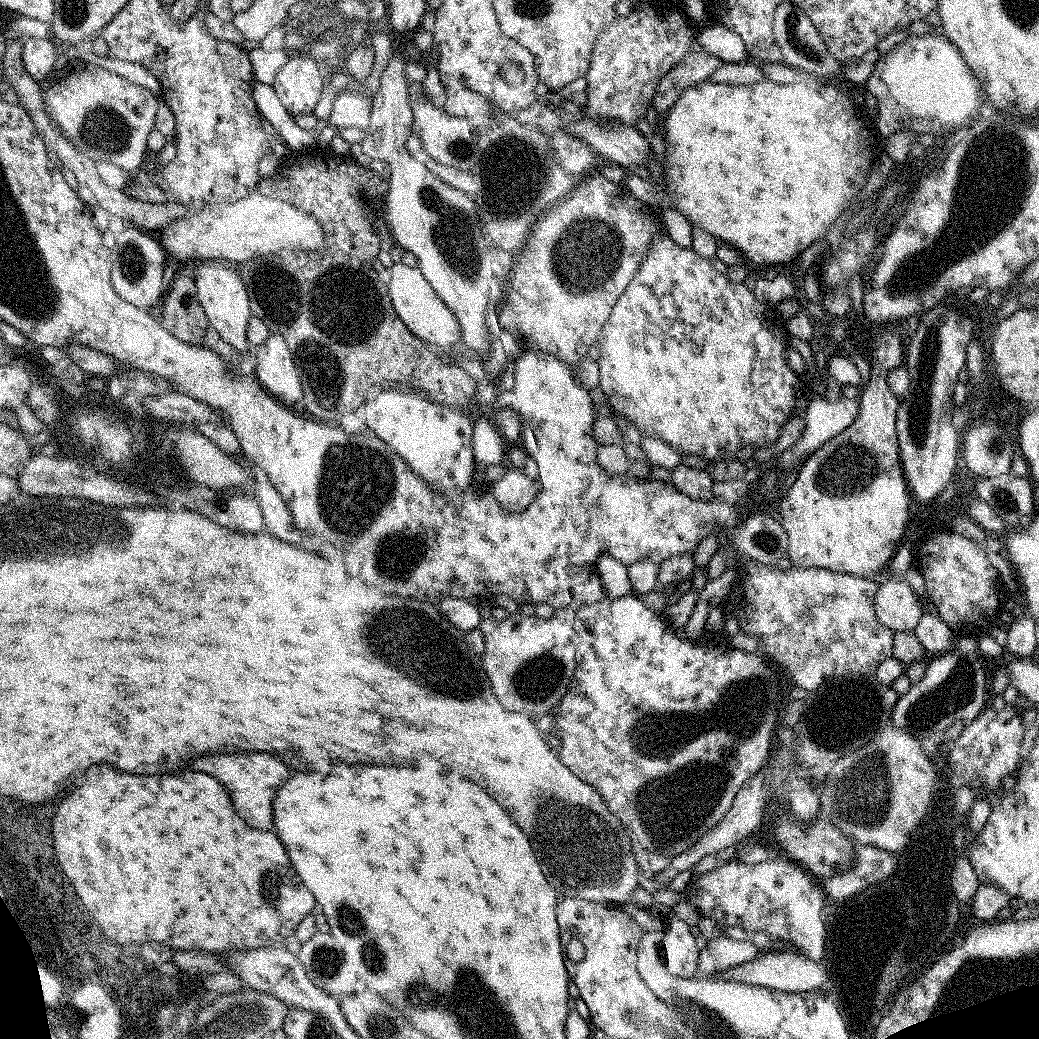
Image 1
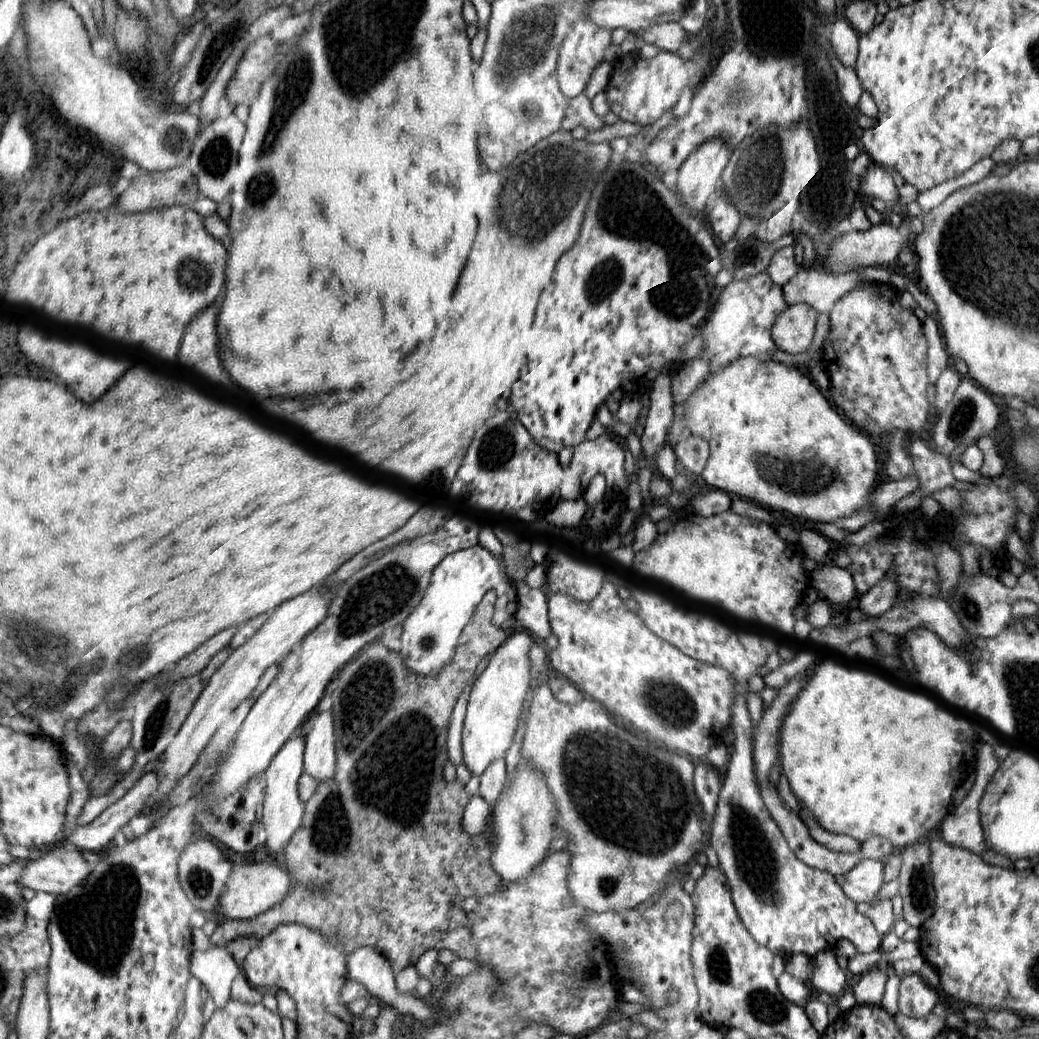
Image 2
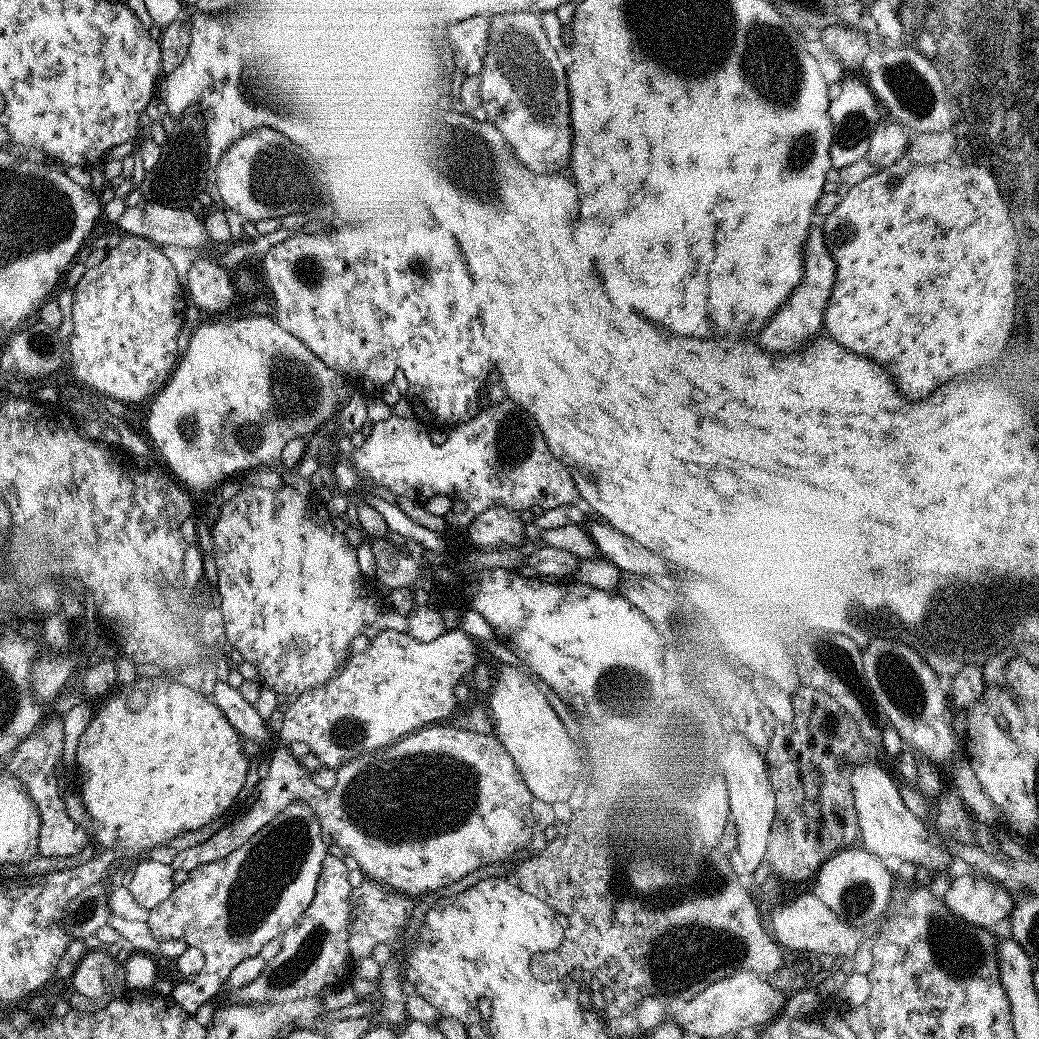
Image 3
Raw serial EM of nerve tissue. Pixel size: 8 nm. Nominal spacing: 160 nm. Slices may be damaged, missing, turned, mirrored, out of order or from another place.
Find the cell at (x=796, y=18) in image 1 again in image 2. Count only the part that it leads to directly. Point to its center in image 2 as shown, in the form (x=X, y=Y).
(x=914, y=878)

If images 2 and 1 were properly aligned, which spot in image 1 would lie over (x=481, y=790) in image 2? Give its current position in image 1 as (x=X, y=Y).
(x=402, y=253)

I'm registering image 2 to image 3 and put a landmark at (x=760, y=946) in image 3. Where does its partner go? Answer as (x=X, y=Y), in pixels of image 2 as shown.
(x=275, y=907)

